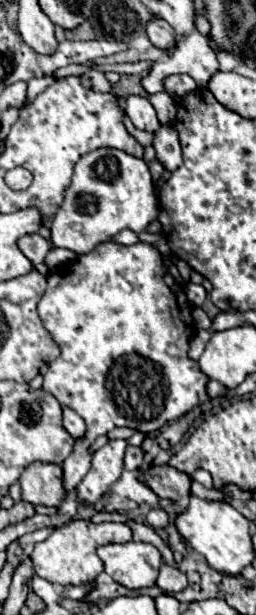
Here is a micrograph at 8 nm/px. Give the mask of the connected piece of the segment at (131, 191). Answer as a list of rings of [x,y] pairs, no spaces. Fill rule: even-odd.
[[[99,148],[81,156],[75,164],[73,180],[65,190],[65,200],[51,222],[51,244],[67,248],[77,256],[89,254],[97,244],[113,240],[113,236],[125,228],[141,234],[157,214],[159,204],[145,160],[115,148]]]

